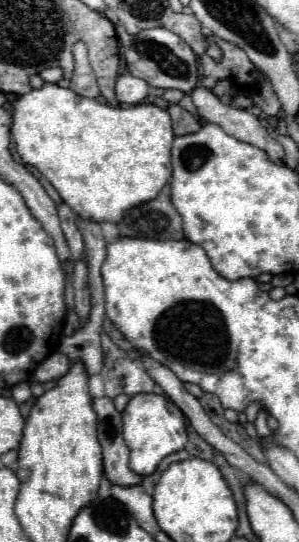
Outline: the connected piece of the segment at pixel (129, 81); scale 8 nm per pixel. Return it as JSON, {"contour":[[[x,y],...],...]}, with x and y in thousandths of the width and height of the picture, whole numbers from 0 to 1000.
{"contour":[[[411,137],[385,155],[385,181],[398,192],[465,192],[485,185],[498,170],[498,155],[445,137]]]}

